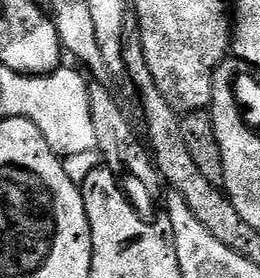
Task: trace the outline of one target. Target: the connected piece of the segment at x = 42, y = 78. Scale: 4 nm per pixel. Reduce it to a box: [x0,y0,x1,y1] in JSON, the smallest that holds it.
[22,71,96,158]

